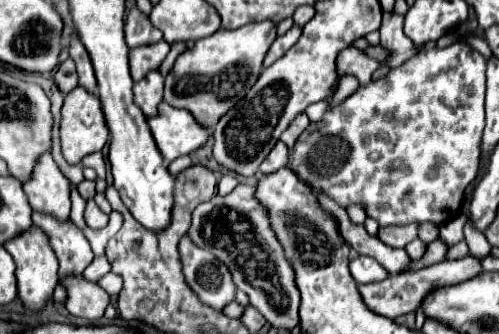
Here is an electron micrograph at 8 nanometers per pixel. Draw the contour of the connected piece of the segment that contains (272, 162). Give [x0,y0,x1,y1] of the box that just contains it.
[260,141,288,173]

